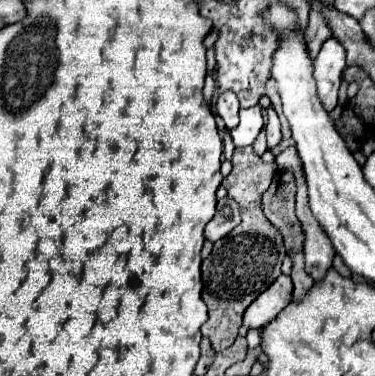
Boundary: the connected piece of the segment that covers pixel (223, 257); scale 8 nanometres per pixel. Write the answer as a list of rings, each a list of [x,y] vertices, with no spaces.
[[[242,147],[234,151],[232,173],[222,181],[228,195],[240,205],[242,223],[224,239],[214,243],[210,257],[202,261],[202,301],[208,305],[208,321],[202,325],[202,335],[210,339],[214,351],[230,347],[238,337],[242,325],[242,315],[246,307],[268,289],[276,277],[282,273],[282,261],[286,255],[282,235],[270,221],[266,221],[260,203],[262,193],[270,187],[270,181],[278,169],[276,163],[264,163],[252,147]]]

